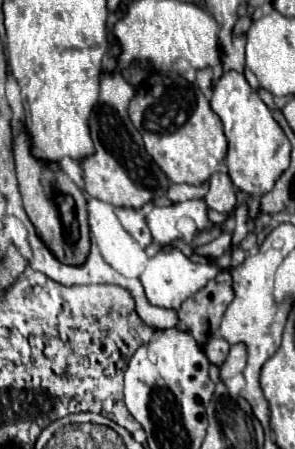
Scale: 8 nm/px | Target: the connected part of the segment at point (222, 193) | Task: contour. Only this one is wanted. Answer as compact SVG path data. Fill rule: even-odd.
M215 172L209 180L209 192L205 194L205 202L211 210L217 212L233 212L237 206L237 198L235 198L235 186L229 180L227 174L223 172Z

